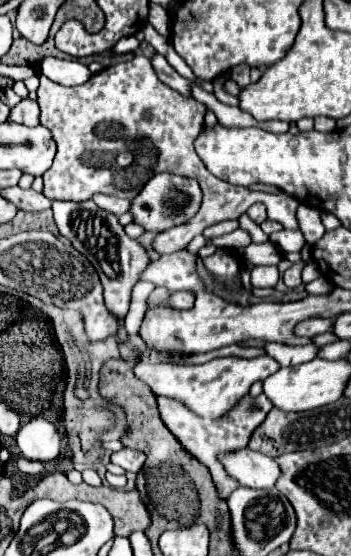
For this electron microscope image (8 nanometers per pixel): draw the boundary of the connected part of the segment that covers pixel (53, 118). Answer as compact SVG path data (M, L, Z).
M133 56L129 62L121 62L115 66L105 68L103 72L91 76L87 84L81 86L61 86L49 80L47 76L39 76L41 86L37 90L39 106L41 106L41 124L51 130L53 140L57 142L57 156L53 160L53 166L43 174L45 188L43 194L51 200L89 200L95 192L101 194L113 194L121 198L135 198L141 188L161 172L193 178L199 182L203 192L203 204L199 212L189 220L187 224L181 224L177 228L161 232L153 246L159 254L173 254L177 250L183 250L197 234L201 234L207 226L213 226L223 220L237 220L241 214L247 212L247 208L255 202L263 202L267 206L269 218L281 222L285 228L297 230L297 206L299 202L293 200L293 196L279 192L279 194L265 194L265 192L253 192L249 188L233 188L231 184L225 184L223 180L217 180L203 164L197 152L193 152L193 140L197 138L197 132L203 128L205 118L205 104L197 102L191 96L183 96L157 80L157 74L153 72L153 66L149 64L149 58L145 56Z

